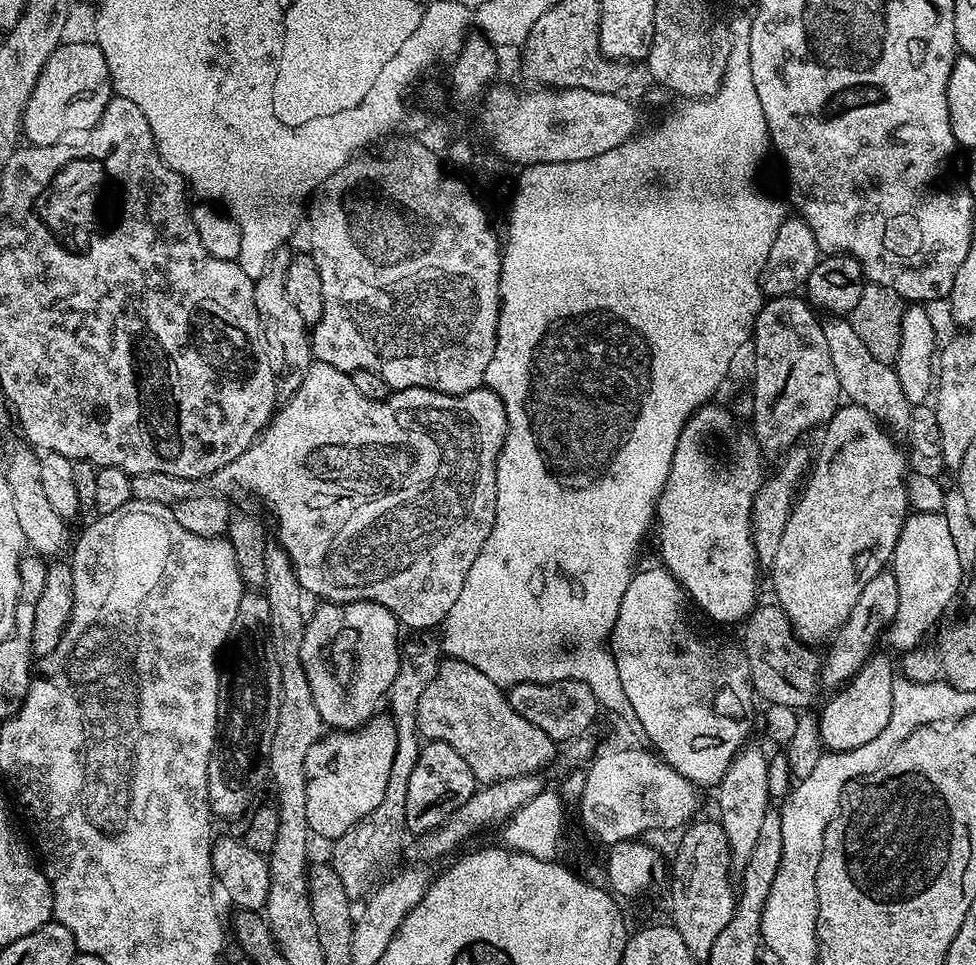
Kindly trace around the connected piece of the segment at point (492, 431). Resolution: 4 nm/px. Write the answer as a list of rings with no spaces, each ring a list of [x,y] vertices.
[[[316,360],[306,370],[302,386],[298,386],[296,393],[279,405],[278,411],[268,427],[260,433],[256,443],[251,444],[238,458],[234,458],[234,462],[227,464],[221,472],[207,477],[206,484],[212,490],[219,489],[216,488],[219,484],[224,488],[231,484],[245,484],[254,495],[268,500],[276,515],[276,532],[280,535],[277,536],[278,542],[286,550],[298,574],[298,582],[309,597],[321,596],[321,601],[333,604],[349,604],[355,600],[378,602],[378,606],[386,606],[386,610],[395,614],[405,629],[432,630],[435,624],[436,627],[443,625],[444,619],[450,614],[458,594],[462,594],[466,574],[470,574],[470,566],[474,566],[474,558],[478,558],[478,550],[486,546],[486,538],[490,538],[490,530],[494,530],[496,459],[500,456],[500,447],[504,444],[507,429],[504,404],[498,394],[491,392],[487,386],[457,396],[436,392],[432,388],[401,388],[384,400],[371,400],[358,394],[349,373]]]

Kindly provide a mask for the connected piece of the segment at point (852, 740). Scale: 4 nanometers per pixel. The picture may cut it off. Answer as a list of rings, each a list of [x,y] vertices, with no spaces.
[[[879,654],[869,657],[858,674],[843,685],[819,713],[817,728],[825,749],[832,752],[845,752],[865,745],[886,728],[890,722],[893,705],[893,682],[896,674],[884,656]]]

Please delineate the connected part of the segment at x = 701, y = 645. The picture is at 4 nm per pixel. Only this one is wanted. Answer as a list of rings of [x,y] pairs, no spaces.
[[[663,566],[655,567],[644,568],[641,572],[639,569],[626,586],[626,594],[622,594],[622,606],[618,606],[618,618],[614,622],[610,641],[612,657],[618,666],[618,678],[622,681],[622,690],[626,690],[626,698],[630,698],[630,706],[634,706],[636,724],[648,735],[649,742],[653,744],[649,745],[655,749],[660,759],[665,760],[671,768],[678,770],[694,785],[712,784],[711,786],[716,786],[726,774],[726,770],[733,758],[736,757],[737,752],[749,743],[748,731],[752,728],[752,700],[754,701],[750,666],[746,662],[746,654],[739,643],[735,639],[727,640],[726,637],[711,632],[707,628],[709,625],[690,607],[688,593],[684,591],[683,586]]]

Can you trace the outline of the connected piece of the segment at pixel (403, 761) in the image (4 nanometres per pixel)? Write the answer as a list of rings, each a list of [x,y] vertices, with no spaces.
[[[416,634],[412,641],[405,643],[400,650],[398,674],[390,686],[386,697],[386,708],[396,727],[396,749],[394,763],[390,766],[390,780],[386,782],[386,794],[382,794],[382,802],[366,818],[362,818],[346,834],[331,845],[331,867],[342,880],[346,894],[351,898],[363,897],[369,891],[368,883],[376,876],[376,871],[386,864],[392,864],[396,855],[404,848],[406,837],[406,786],[410,786],[410,774],[414,771],[414,762],[418,762],[418,754],[422,747],[421,737],[416,730],[416,711],[418,698],[422,698],[422,690],[434,678],[440,669],[442,644],[432,634]]]

